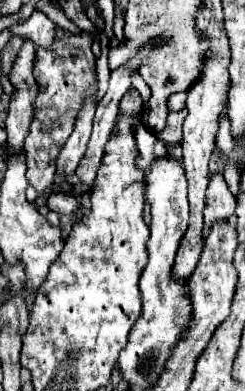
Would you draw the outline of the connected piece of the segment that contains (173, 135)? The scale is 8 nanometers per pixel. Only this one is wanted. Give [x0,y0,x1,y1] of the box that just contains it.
[156,109,186,149]

